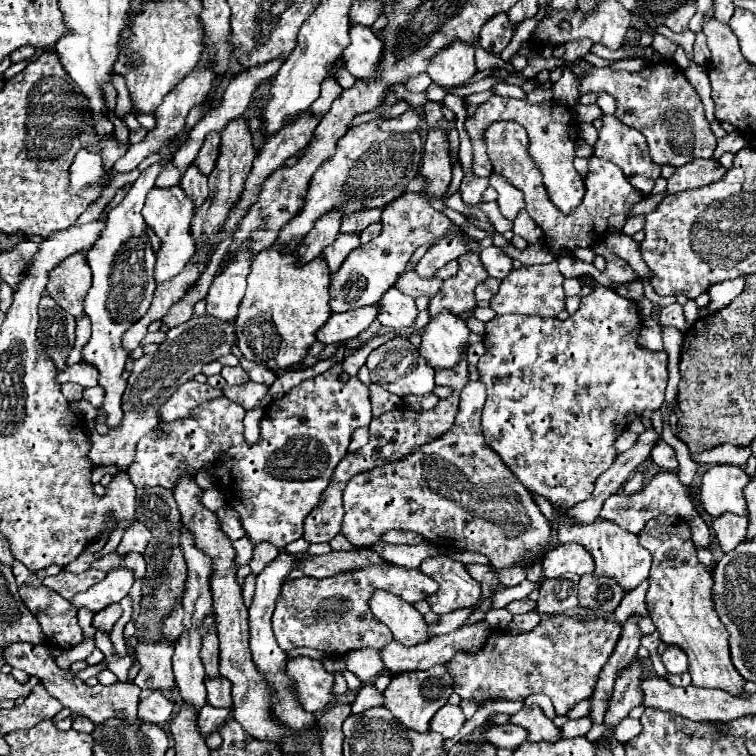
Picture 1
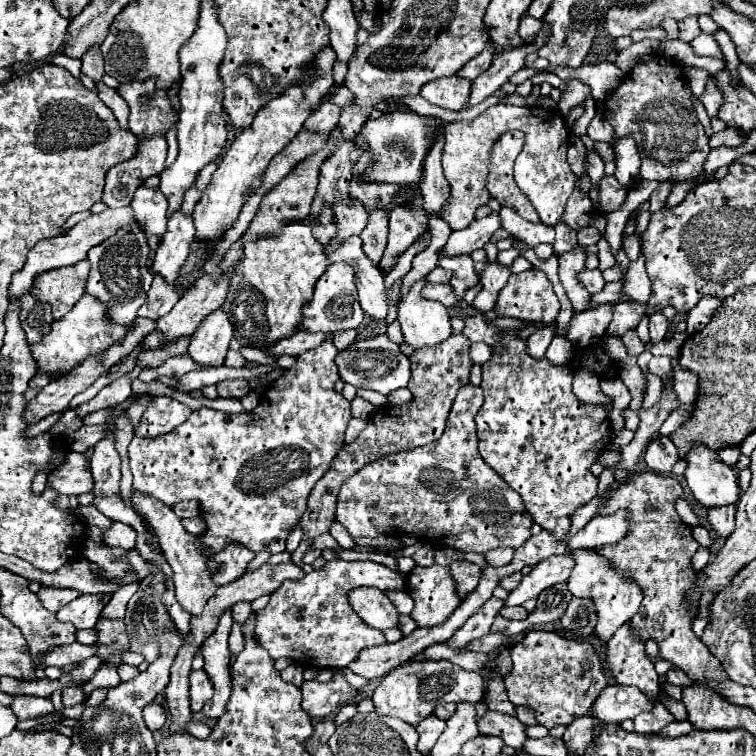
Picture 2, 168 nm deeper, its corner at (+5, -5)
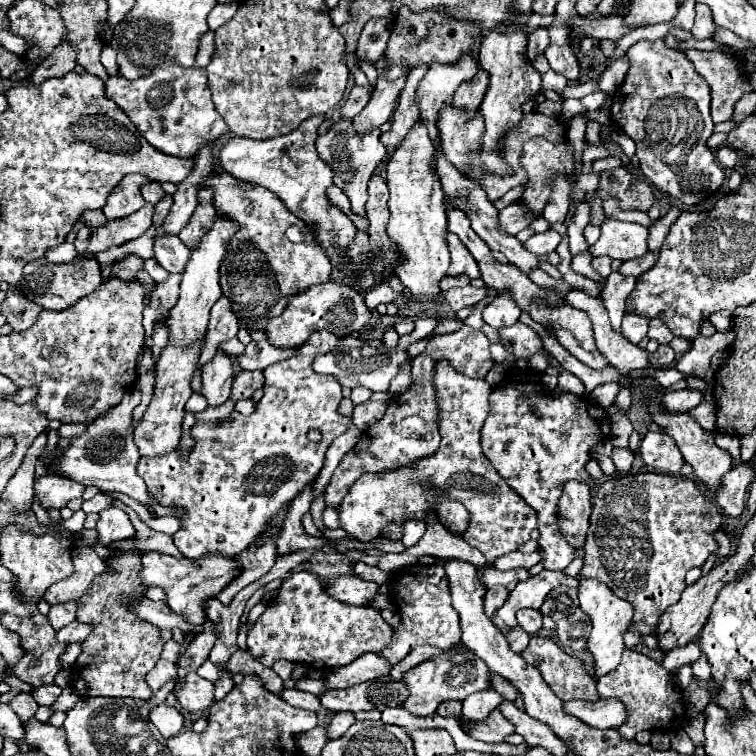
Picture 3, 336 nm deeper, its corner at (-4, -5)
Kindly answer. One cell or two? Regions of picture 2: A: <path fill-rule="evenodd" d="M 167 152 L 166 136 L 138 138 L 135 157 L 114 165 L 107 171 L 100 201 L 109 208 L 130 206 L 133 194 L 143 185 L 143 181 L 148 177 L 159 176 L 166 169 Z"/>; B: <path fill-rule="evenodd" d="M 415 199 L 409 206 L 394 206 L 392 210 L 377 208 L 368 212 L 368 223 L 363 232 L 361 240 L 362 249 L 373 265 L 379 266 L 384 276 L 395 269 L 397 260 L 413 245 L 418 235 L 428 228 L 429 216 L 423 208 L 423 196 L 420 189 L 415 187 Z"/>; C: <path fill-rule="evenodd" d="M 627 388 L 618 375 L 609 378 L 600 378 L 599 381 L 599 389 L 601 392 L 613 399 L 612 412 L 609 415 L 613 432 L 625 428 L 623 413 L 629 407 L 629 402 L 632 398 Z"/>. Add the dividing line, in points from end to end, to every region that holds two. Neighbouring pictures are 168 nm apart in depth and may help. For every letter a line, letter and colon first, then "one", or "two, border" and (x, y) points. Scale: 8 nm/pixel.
A: one
B: two, border (388, 210), (387, 242), (378, 265)
C: one

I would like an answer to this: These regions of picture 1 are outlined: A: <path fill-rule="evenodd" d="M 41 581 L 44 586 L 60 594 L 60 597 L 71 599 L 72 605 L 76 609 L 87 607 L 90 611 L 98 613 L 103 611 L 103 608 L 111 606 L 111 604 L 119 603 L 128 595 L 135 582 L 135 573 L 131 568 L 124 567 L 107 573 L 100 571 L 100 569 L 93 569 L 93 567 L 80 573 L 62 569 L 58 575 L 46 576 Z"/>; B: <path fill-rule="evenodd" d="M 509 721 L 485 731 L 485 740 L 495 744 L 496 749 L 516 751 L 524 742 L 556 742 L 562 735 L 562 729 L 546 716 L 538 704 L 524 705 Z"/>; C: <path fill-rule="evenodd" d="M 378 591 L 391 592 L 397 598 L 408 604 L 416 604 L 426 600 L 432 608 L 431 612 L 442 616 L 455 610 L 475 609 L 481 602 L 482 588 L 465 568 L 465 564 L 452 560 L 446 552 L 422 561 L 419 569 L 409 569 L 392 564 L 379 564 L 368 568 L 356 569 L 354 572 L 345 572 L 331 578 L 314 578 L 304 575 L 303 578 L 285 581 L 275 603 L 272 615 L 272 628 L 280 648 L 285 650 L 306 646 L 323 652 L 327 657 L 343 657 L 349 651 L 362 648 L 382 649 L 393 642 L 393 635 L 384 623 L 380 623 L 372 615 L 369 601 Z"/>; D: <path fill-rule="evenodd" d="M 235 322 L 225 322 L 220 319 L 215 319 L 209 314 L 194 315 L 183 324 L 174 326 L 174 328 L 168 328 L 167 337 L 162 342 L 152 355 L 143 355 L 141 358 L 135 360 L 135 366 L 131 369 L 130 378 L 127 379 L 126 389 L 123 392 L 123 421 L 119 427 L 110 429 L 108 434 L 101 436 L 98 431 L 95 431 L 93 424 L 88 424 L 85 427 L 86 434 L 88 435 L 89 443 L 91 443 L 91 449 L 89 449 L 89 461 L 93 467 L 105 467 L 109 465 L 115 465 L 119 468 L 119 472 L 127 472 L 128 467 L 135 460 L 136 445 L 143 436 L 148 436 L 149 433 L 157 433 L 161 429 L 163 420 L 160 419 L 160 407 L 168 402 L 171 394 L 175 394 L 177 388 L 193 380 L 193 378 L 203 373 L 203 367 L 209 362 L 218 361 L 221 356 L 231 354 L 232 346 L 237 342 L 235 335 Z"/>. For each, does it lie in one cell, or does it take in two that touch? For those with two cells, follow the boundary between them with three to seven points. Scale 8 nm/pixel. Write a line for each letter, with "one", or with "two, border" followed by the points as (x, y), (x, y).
A: two, border (106, 573), (102, 579), (70, 598)
B: two, border (510, 723), (516, 723), (523, 727), (528, 733), (529, 740)
C: two, border (418, 569), (429, 575), (438, 584), (437, 589), (427, 600)
D: one

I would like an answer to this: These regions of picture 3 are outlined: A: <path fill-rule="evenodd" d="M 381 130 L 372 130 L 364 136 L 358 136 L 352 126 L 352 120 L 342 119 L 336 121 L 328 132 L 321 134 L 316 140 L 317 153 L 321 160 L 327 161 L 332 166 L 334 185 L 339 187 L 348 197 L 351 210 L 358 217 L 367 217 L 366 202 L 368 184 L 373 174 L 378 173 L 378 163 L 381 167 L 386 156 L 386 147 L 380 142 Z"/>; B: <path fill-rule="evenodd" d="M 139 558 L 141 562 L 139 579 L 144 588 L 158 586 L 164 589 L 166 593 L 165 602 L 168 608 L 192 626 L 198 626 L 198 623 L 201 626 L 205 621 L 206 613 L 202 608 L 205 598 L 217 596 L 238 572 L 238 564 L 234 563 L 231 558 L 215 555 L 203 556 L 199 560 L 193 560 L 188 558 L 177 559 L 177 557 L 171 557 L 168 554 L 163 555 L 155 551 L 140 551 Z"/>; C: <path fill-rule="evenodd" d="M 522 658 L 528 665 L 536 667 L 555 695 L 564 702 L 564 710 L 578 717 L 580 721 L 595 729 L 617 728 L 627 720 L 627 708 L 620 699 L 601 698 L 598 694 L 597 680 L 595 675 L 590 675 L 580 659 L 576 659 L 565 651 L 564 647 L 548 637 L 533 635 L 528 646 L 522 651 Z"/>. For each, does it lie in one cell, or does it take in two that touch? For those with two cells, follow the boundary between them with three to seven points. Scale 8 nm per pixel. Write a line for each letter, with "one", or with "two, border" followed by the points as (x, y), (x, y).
A: one
B: one
C: two, border (600, 698), (595, 701), (577, 698), (563, 701)

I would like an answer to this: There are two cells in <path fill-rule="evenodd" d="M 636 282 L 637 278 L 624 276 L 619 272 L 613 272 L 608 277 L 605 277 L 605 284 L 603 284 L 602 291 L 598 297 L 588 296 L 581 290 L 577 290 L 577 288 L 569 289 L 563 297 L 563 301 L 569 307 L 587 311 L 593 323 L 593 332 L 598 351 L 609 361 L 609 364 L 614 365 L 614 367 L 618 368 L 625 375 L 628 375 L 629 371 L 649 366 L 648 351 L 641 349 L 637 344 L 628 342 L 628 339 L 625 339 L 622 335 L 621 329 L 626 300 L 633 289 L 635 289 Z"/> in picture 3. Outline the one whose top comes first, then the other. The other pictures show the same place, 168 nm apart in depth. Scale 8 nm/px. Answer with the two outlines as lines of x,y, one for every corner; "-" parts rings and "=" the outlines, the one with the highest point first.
613,272
605,277
601,297
604,300
612,330
622,335
621,324
625,314
626,300
636,287
637,278
=
577,288
567,291
563,301
569,307
587,311
593,323
593,332
598,351
623,374
649,366
649,353
637,344
632,344
623,335
615,333
610,324
608,310
601,295
591,297

